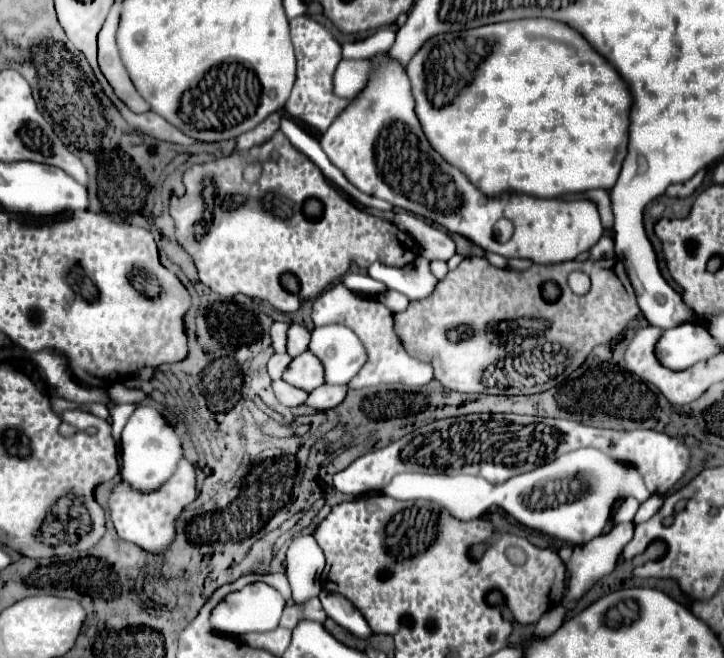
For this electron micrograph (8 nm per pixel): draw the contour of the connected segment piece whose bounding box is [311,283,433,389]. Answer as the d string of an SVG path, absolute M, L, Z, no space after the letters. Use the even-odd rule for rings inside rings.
M343 283L333 285L331 289L323 291L315 301L313 301L313 313L311 319L315 327L321 325L331 325L339 323L349 327L363 343L367 351L367 363L363 369L349 381L349 389L361 389L369 385L381 385L381 383L405 383L405 385L425 385L433 379L433 371L429 363L417 361L407 355L403 345L399 343L397 335L393 333L393 313L379 301L375 299L363 299L357 293L349 291Z

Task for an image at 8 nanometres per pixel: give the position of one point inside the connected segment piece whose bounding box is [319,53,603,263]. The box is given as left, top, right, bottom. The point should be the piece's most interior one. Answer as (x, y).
(377, 142)

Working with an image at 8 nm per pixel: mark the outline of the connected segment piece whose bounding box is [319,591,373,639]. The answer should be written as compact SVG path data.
M321 591L319 595L325 613L339 623L341 627L345 627L347 631L351 631L353 635L361 637L361 639L369 639L373 635L371 627L367 627L367 621L363 619L363 615L359 613L359 609L355 609L355 605L351 601L347 601L347 597L343 597L341 593L327 593Z

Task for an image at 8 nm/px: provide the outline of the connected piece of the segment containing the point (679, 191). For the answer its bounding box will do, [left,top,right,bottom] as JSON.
[667,169,707,197]

